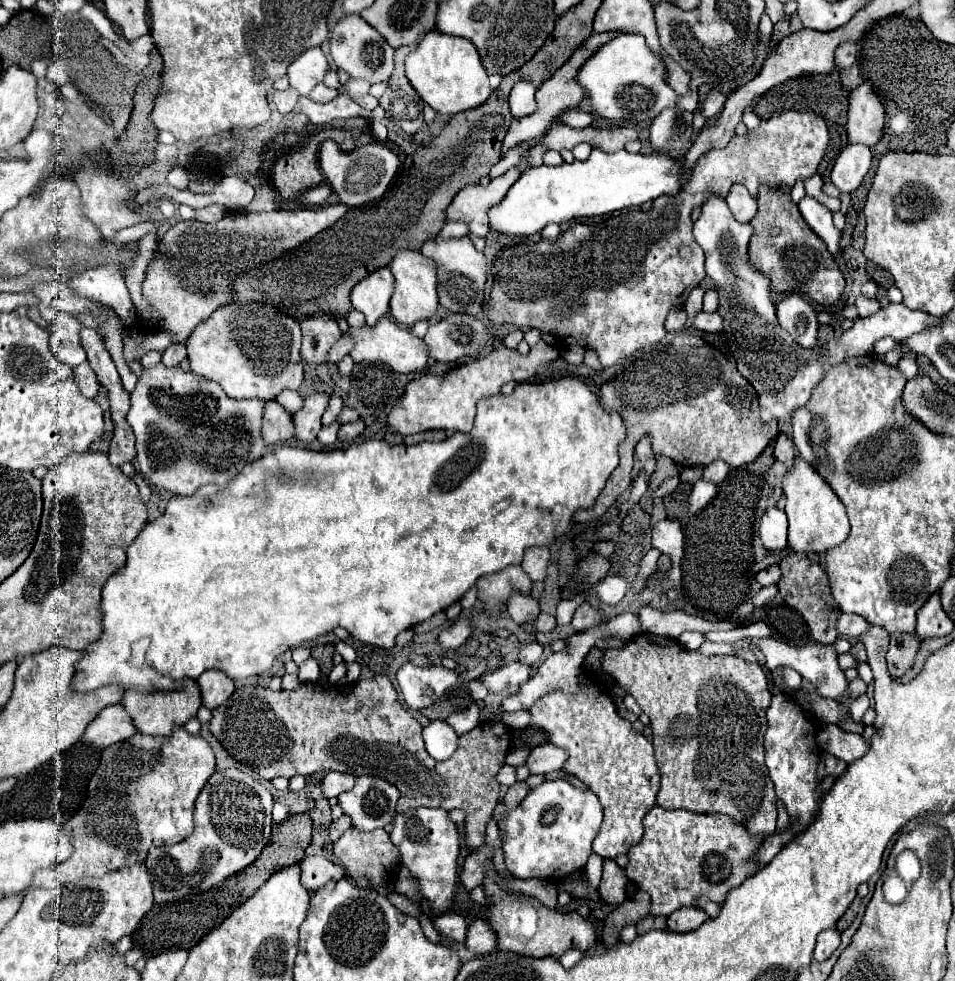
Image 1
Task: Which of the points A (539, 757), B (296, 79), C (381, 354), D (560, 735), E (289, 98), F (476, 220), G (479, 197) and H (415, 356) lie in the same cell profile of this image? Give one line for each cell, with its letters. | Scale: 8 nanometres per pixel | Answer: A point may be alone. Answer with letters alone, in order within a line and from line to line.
A
B
C H
D
E
F G

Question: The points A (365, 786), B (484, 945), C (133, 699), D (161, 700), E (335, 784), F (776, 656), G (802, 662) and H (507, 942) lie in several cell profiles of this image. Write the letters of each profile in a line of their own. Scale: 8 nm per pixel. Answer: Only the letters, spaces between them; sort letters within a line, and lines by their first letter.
A
B
C D
E
F G
H

